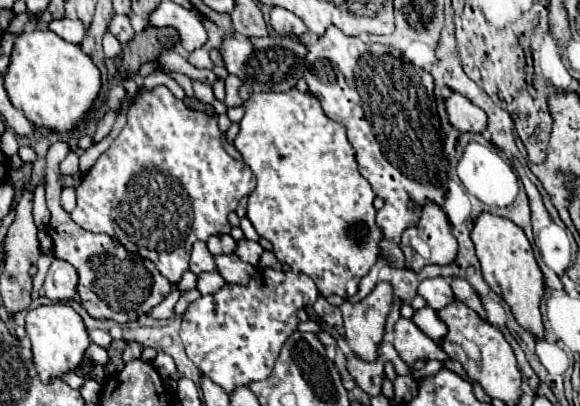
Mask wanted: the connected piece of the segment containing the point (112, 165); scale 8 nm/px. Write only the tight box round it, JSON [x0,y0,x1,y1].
[71,85,255,283]

